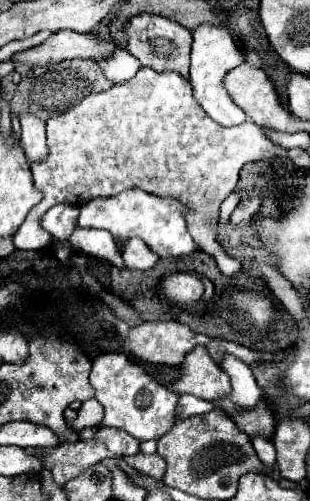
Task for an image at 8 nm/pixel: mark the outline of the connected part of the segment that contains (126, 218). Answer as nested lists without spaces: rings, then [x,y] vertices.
[[[125,190],[117,196],[111,198],[93,198],[87,204],[79,206],[79,226],[83,228],[103,228],[109,230],[113,234],[113,238],[117,240],[127,240],[127,238],[141,238],[159,258],[183,258],[183,256],[191,256],[195,252],[199,252],[199,246],[193,242],[191,234],[187,232],[187,224],[185,224],[185,206],[173,198],[159,198],[153,196],[149,192],[143,190]]]

